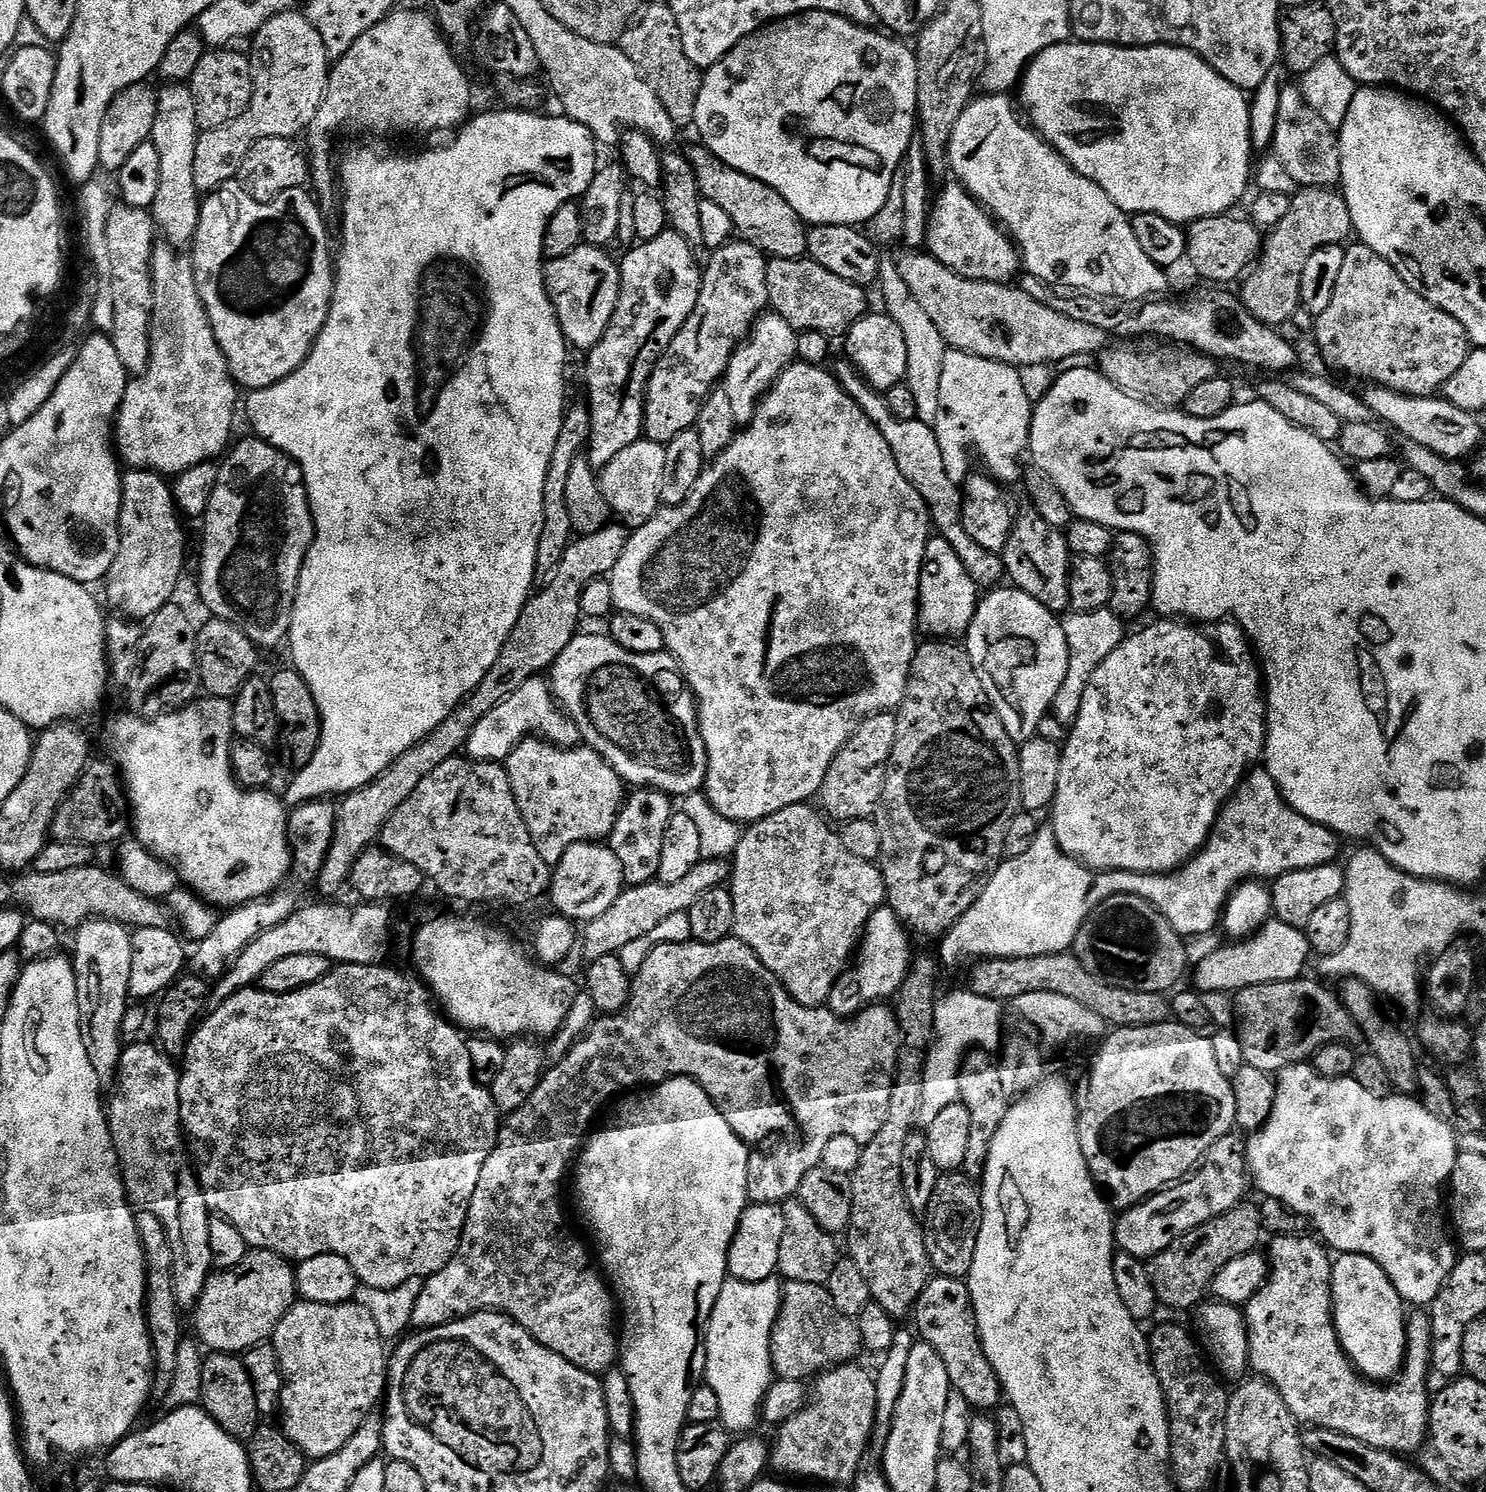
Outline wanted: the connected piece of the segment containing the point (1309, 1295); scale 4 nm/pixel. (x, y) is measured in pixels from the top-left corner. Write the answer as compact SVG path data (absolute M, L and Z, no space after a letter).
M1315 1235L1312 1236L1280 1236L1266 1251L1270 1261L1268 1281L1243 1309L1248 1322L1248 1363L1251 1371L1257 1377L1270 1381L1280 1391L1301 1425L1341 1432L1370 1447L1388 1452L1416 1452L1430 1436L1428 1374L1432 1368L1434 1343L1431 1315L1427 1311L1416 1310L1413 1316L1411 1313L1407 1317L1408 1354L1404 1357L1402 1371L1395 1379L1391 1382L1373 1382L1365 1378L1348 1359L1344 1347L1340 1345L1340 1336L1336 1333L1336 1321L1332 1315L1333 1257L1329 1249Z

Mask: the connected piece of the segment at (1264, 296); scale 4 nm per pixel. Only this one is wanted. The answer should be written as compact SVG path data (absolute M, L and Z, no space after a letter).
M1301 187L1297 192L1300 193L1292 196L1290 214L1278 222L1276 229L1267 233L1261 253L1243 281L1243 307L1263 324L1284 326L1280 324L1286 323L1296 311L1301 311L1302 270L1306 270L1310 254L1326 246L1343 245L1344 239L1354 232L1348 204L1339 191Z

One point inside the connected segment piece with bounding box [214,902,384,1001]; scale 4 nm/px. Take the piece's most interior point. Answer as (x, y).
(330, 929)

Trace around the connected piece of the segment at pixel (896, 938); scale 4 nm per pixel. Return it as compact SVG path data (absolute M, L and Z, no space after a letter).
M885 906L873 914L868 927L864 929L862 947L858 952L858 963L855 965L856 1000L860 1006L887 1001L887 996L895 997L904 987L904 980L907 979L914 960L907 935L909 936L909 933L905 925L891 908Z

